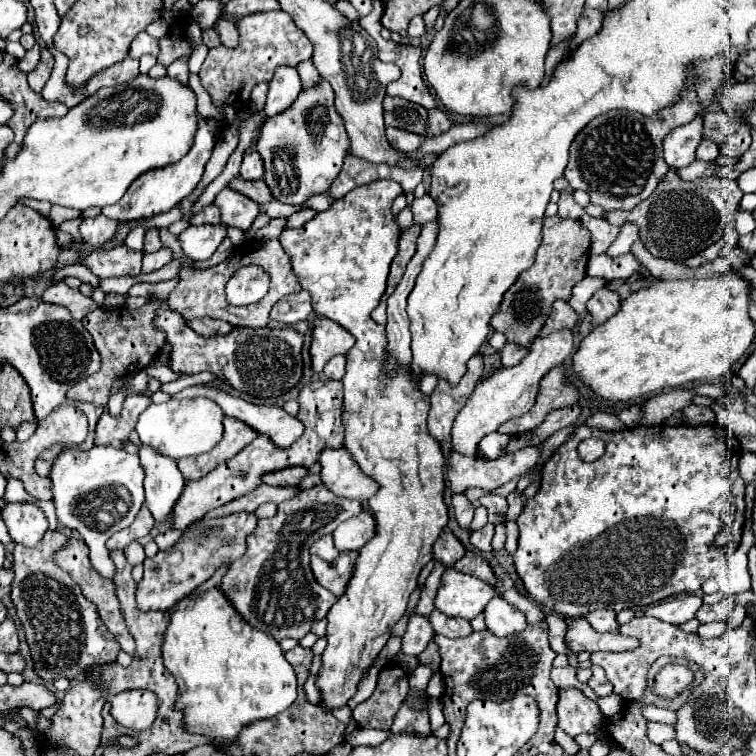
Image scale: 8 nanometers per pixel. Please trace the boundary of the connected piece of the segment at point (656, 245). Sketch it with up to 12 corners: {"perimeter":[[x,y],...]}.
{"perimeter":[[675,169],[607,221],[637,225],[655,257],[685,261],[721,239],[743,193]]}

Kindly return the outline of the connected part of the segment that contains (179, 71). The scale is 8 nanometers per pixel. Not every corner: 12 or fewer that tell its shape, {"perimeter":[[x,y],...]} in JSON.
{"perimeter":[[177,59],[167,67],[167,77],[189,83],[187,59]]}

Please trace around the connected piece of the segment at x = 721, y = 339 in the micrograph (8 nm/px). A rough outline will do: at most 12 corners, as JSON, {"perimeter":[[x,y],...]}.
{"perimeter":[[655,281],[571,373],[605,401],[717,381],[755,327],[749,281]]}

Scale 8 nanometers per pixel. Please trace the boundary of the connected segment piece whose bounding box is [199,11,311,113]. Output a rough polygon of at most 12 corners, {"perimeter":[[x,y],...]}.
{"perimeter":[[285,11],[247,15],[239,47],[209,49],[201,85],[247,109],[277,67],[311,59]]}

